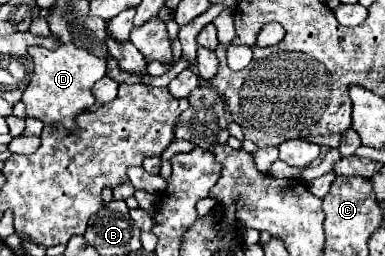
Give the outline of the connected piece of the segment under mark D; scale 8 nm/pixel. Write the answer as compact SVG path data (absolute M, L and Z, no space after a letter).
M64 43L54 51L38 45L28 47L28 55L34 61L34 73L22 93L26 117L40 119L44 125L60 123L72 133L78 127L76 117L86 113L96 103L92 87L106 75L106 59L98 59L80 47Z

